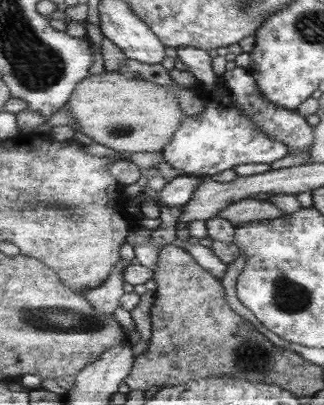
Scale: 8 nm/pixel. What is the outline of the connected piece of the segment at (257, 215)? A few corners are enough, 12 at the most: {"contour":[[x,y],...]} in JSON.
{"contour":[[271,197],[242,199],[217,216],[244,227],[286,215]]}

